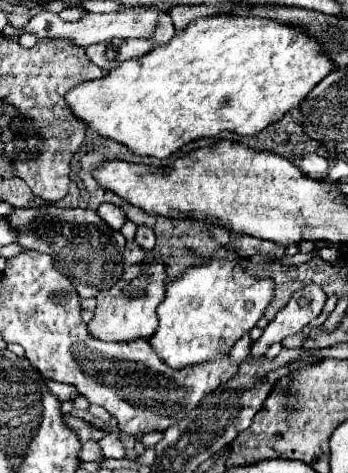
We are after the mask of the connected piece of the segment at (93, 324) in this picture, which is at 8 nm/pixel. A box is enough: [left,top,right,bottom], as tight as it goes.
[87,262,165,342]

